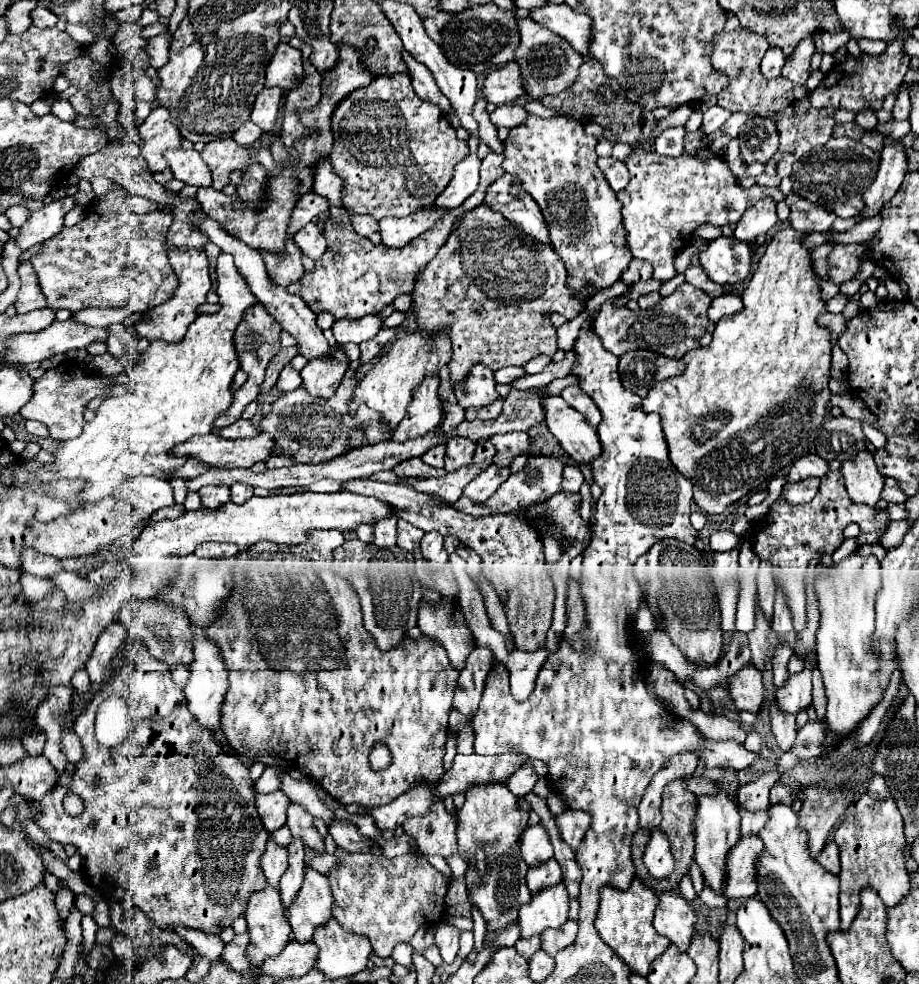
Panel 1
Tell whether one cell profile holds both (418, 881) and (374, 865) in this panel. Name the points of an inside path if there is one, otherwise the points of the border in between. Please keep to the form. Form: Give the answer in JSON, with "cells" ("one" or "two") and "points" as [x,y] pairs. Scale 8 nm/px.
{"cells":"one","points":[[387,884]]}

